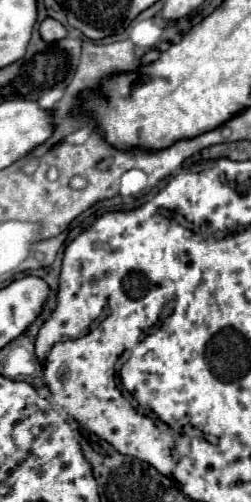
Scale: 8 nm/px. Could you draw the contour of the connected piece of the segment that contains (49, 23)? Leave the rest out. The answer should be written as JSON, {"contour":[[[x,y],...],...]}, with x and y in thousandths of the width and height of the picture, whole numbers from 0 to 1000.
{"contour":[[[187,34],[187,38],[163,46],[155,66],[163,66],[171,82],[243,82],[243,78],[259,78],[259,74],[267,74],[259,54],[251,54],[235,42],[203,38],[203,34]]]}

